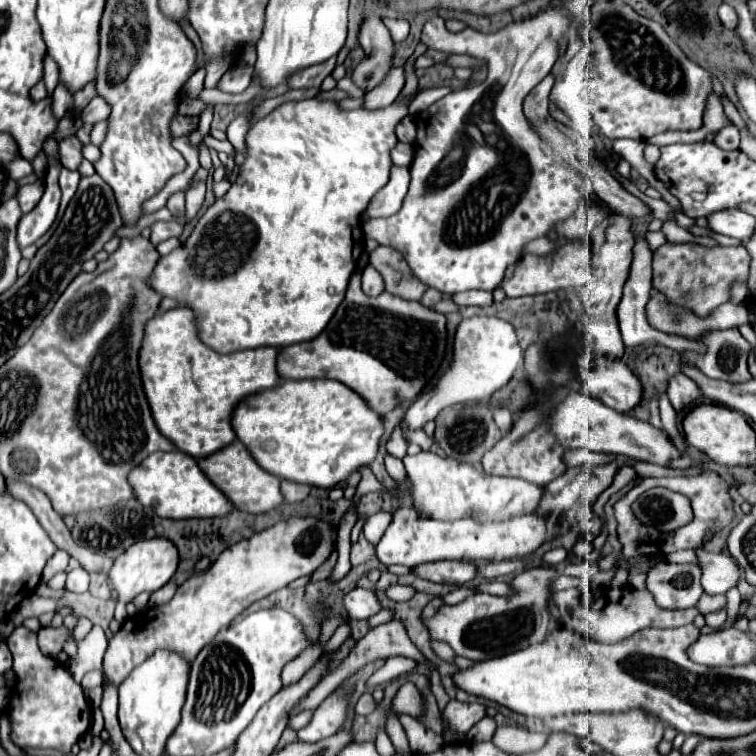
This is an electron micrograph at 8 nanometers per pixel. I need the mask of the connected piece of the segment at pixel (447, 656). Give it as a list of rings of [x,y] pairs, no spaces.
[[[432,641],[432,649],[434,649],[434,653],[436,653],[440,659],[444,659],[444,661],[448,661],[448,663],[454,663],[456,653],[454,653],[446,643],[442,643],[442,641]]]

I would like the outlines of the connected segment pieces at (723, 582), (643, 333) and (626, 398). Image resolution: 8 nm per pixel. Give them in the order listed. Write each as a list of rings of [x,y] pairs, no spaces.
[[[704,549],[696,551],[702,570],[701,585],[708,595],[726,593],[730,587],[736,587],[740,571],[732,557],[714,555]]]
[[[638,237],[636,245],[634,245],[634,261],[632,261],[632,269],[630,269],[630,279],[626,281],[626,287],[624,287],[624,297],[618,305],[618,325],[620,325],[620,333],[622,333],[622,341],[624,341],[624,347],[628,349],[634,349],[634,347],[640,347],[642,343],[655,341],[663,342],[663,345],[674,349],[675,351],[684,351],[684,349],[694,349],[694,351],[704,351],[704,345],[698,343],[698,341],[690,341],[686,337],[678,337],[678,335],[666,335],[666,333],[660,333],[656,329],[652,329],[646,321],[646,313],[644,313],[644,305],[650,297],[650,287],[652,287],[652,251],[648,249],[646,245],[646,239],[644,237]]]
[[[580,359],[580,381],[592,397],[618,413],[630,413],[640,403],[640,379],[622,361]]]

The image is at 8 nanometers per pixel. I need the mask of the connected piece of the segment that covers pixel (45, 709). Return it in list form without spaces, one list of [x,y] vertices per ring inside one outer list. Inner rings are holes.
[[[16,627],[6,643],[12,651],[12,669],[16,673],[16,687],[10,695],[8,705],[8,715],[12,721],[12,741],[18,747],[56,749],[68,753],[90,727],[92,709],[84,697],[82,687],[74,681],[64,665],[40,653],[34,631],[26,627]]]

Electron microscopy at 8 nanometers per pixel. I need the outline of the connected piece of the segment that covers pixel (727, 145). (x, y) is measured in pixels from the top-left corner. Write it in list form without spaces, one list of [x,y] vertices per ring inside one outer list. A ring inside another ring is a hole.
[[[731,122],[728,127],[724,127],[724,129],[720,129],[720,131],[716,133],[714,143],[716,143],[720,149],[727,151],[738,150],[740,139],[741,137],[738,128]]]

